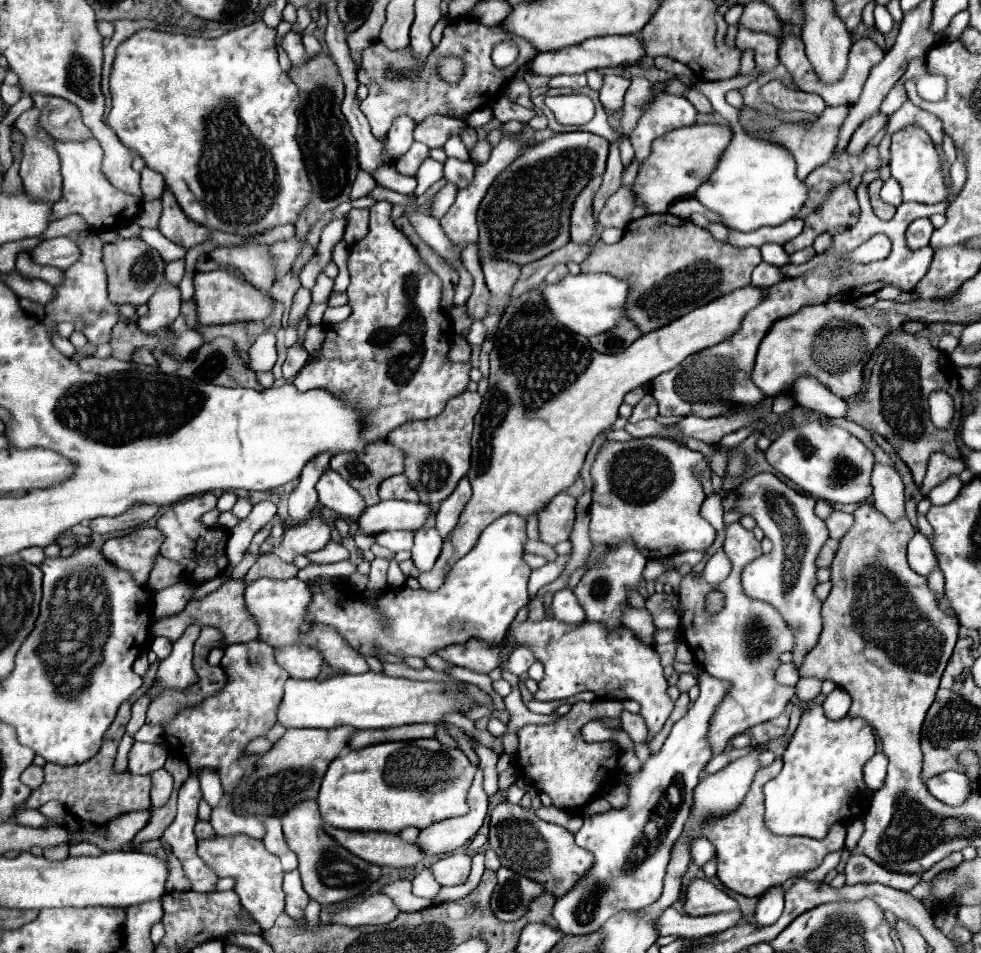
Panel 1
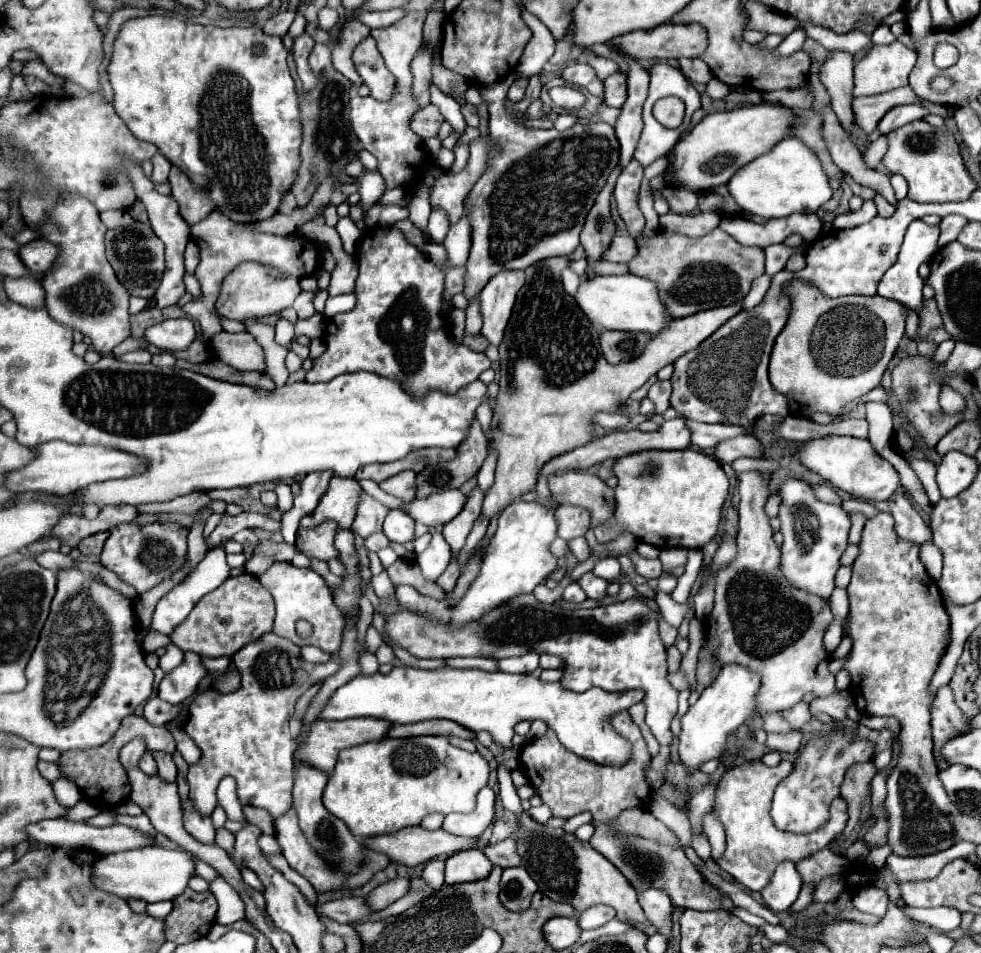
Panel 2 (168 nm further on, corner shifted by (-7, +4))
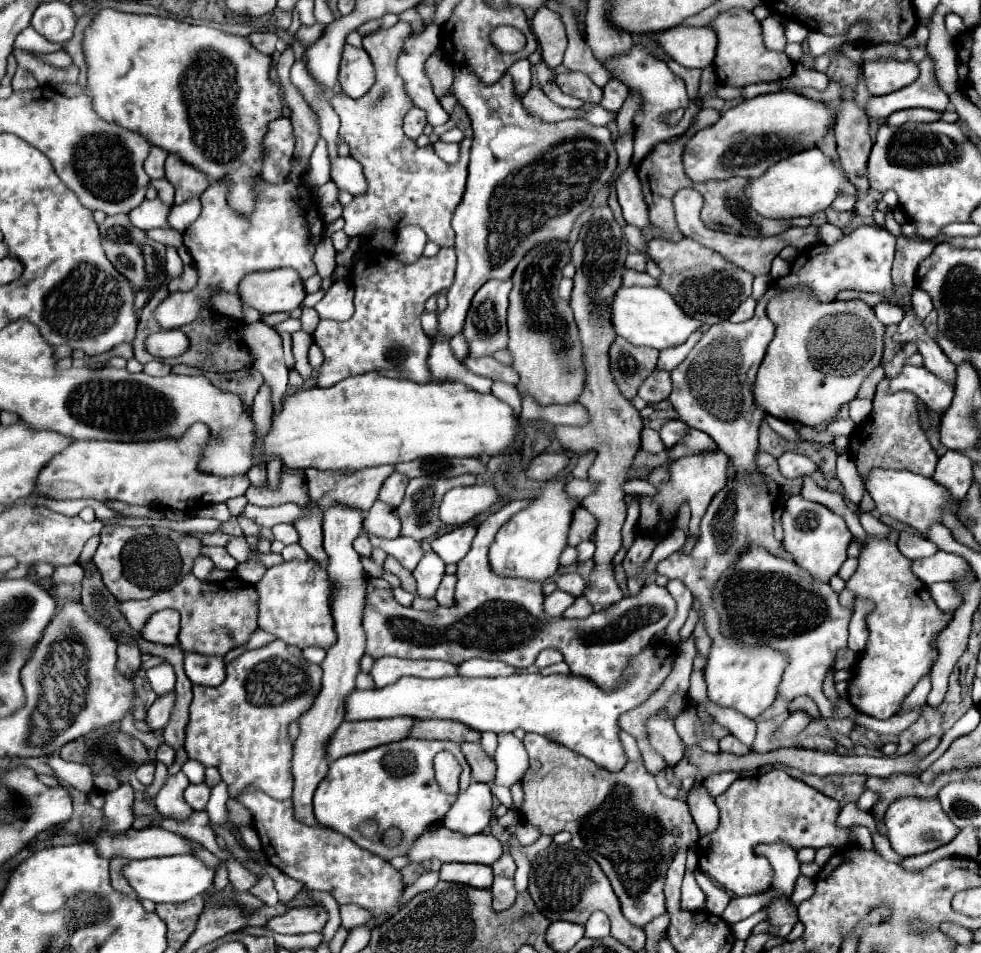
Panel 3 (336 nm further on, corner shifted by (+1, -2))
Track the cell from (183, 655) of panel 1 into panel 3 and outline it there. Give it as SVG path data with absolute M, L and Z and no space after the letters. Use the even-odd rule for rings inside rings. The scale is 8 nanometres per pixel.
M167 694L167 696L159 696L155 700L155 704L147 710L145 722L151 728L151 732L165 728L165 724L169 722L169 714L171 714L173 704L175 704L175 694Z

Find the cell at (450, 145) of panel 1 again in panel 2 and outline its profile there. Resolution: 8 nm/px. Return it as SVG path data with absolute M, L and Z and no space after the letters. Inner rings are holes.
M435 84L431 86L431 102L441 110L443 118L451 124L453 132L457 132L457 134L463 134L465 132L465 120L463 120L463 114L461 114L459 104L451 96L443 94Z

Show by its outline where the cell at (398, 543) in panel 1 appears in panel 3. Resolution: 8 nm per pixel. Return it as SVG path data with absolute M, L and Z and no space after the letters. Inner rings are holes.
M377 500L367 512L367 516L363 520L363 528L365 528L365 532L371 532L373 536L397 538L399 530L401 530L401 522L399 522L395 508Z

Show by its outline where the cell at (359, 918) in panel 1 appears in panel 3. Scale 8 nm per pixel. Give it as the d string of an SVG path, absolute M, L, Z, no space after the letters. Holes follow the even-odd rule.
M323 906L313 908L289 908L283 916L273 916L267 920L267 928L277 934L303 934L303 932L321 932L329 914Z

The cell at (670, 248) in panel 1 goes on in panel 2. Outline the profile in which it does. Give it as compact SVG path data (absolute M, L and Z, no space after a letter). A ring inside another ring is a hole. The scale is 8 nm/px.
M659 228L651 236L635 238L635 244L637 254L627 268L631 274L659 284L659 298L663 298L671 318L683 318L699 310L741 302L747 296L751 282L765 272L765 254L761 248L741 246L719 228L699 238Z

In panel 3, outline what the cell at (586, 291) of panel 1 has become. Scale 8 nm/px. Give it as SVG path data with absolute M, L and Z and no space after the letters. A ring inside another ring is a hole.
M623 286L617 290L613 306L611 306L611 322L615 326L617 336L629 340L635 346L649 346L655 350L665 350L673 346L681 346L687 338L697 332L703 322L687 316L679 304L675 304L673 296L663 288L641 288L641 286Z

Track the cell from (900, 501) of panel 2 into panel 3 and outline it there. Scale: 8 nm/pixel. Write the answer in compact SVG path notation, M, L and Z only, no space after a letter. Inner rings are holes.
M905 532L899 534L897 546L911 560L929 558L929 556L933 556L939 550L931 540L925 540L921 534L905 534Z

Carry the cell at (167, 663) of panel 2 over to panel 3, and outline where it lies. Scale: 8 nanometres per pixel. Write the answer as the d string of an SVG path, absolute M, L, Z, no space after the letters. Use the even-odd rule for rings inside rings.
M169 662L147 670L147 678L149 678L149 684L157 696L175 694L175 672Z

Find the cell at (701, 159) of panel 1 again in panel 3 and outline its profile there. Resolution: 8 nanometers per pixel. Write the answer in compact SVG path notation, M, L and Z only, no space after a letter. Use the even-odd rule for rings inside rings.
M771 92L771 94L761 94L749 100L739 102L735 108L727 110L721 114L721 120L705 130L699 130L685 146L683 162L685 162L685 172L691 180L695 182L707 182L707 180L725 180L731 176L743 176L743 178L759 178L761 172L777 164L779 160L785 160L787 156L799 154L803 150L809 150L817 146L835 126L835 116L837 110L825 102L811 100L803 94L797 92Z

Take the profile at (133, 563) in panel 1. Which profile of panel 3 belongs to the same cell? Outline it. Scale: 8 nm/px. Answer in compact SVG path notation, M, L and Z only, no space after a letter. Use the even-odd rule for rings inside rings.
M103 526L101 544L93 556L107 590L117 600L143 600L151 598L163 590L173 588L193 570L193 564L199 556L213 560L219 570L235 570L239 564L229 556L225 548L205 546L199 538L191 534L173 532L167 528L125 528L125 526Z

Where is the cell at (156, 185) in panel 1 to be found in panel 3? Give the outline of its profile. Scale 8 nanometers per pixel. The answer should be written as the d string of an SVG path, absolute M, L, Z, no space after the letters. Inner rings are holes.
M151 146L151 152L145 160L145 172L149 174L149 178L165 178L165 170L163 170L163 164L165 164L165 158L167 158L167 152L163 148L155 148Z

